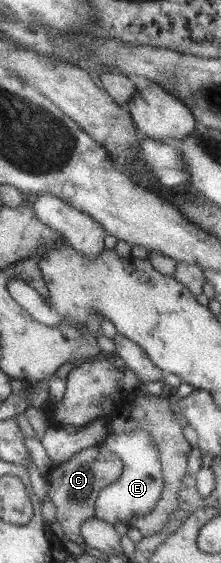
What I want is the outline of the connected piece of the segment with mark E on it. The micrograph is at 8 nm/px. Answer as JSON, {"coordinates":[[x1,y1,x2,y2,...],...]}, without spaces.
{"coordinates":[[132,429,126,433,109,433,100,443,114,453,123,464,121,474,110,484,102,487,94,501,94,518,114,525,122,522,128,525,132,516,144,515,154,510,156,500,160,498,164,485,161,466,158,460,158,449,148,431]]}

